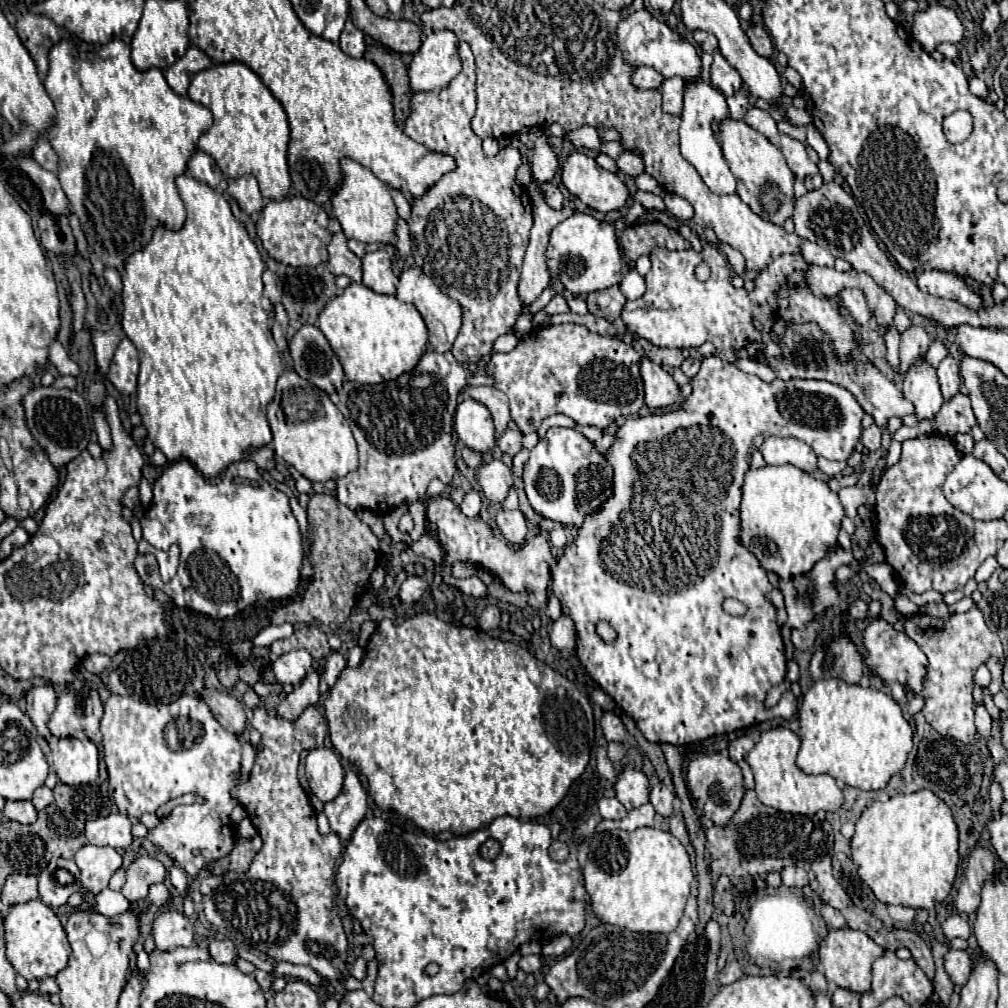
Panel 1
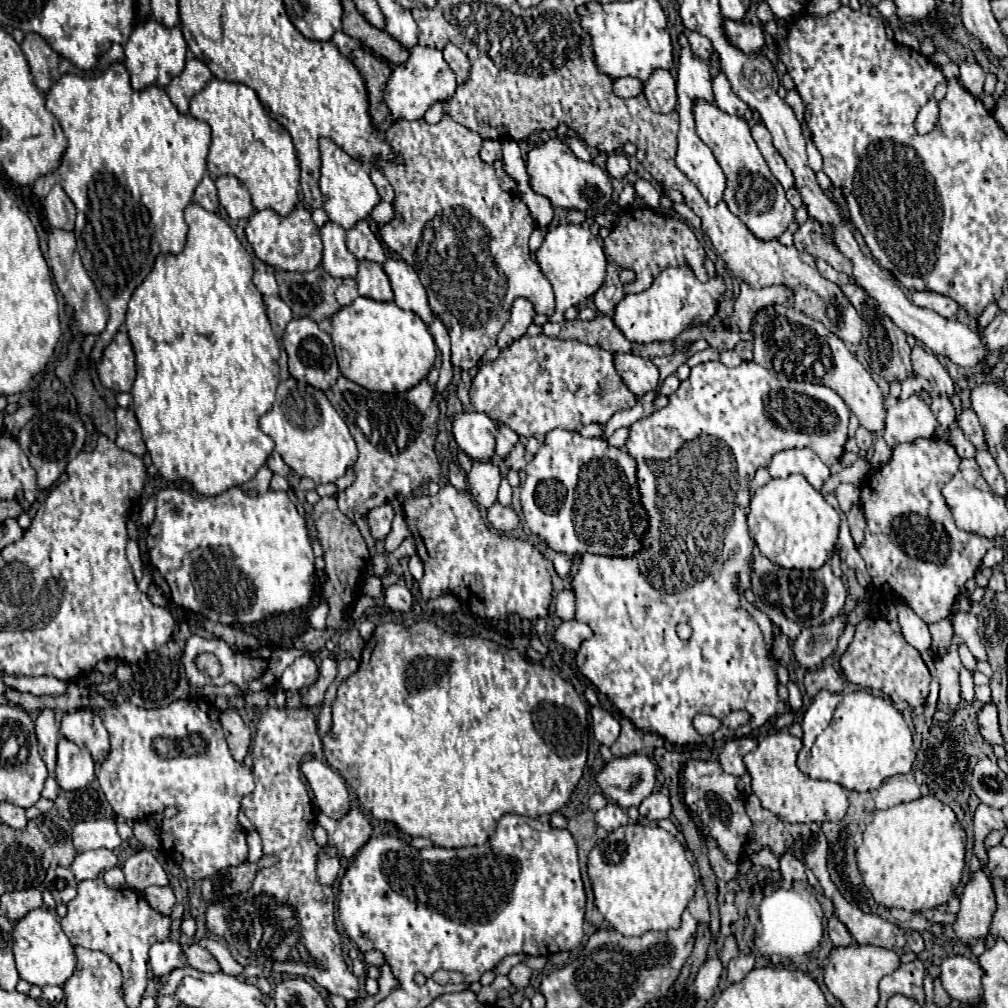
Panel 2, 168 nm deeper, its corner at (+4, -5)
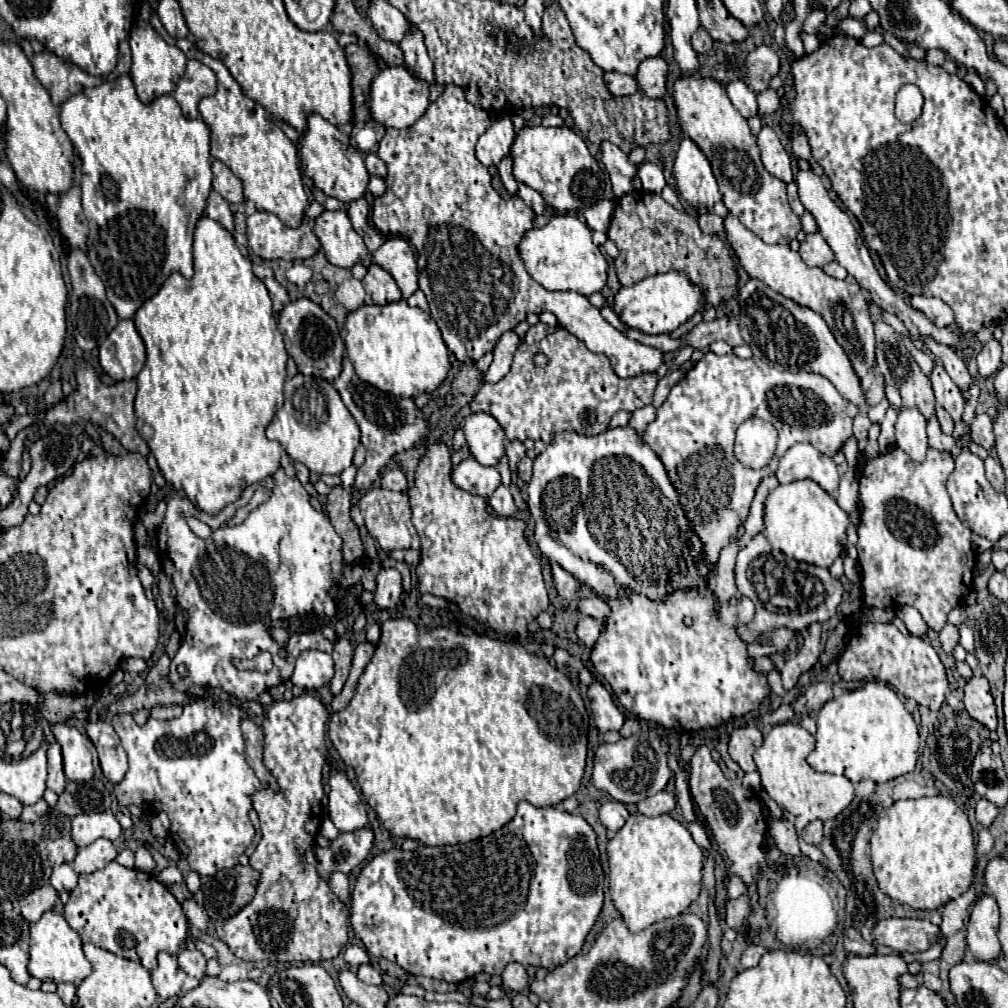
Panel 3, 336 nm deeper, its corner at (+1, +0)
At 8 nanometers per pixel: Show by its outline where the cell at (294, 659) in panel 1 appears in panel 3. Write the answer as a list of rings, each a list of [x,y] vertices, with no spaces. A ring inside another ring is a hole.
[[[307,649],[297,657],[295,673],[291,677],[293,685],[303,689],[321,689],[329,685],[335,675],[335,665],[329,653]]]

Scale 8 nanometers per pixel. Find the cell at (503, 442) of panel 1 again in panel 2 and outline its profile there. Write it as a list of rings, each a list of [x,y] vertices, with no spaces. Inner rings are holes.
[[[518,442],[518,444],[512,448],[512,452],[508,454],[508,458],[504,458],[506,466],[508,466],[508,468],[514,468],[514,470],[524,468],[524,466],[526,466],[524,452],[526,452],[526,450],[524,450],[524,444],[522,444],[522,442]]]

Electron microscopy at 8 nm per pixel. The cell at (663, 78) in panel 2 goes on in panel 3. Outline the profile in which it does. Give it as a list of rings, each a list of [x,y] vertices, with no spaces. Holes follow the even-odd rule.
[[[651,57],[639,65],[639,73],[635,73],[635,81],[639,89],[643,89],[649,97],[661,99],[665,95],[665,75],[667,63],[661,57]]]

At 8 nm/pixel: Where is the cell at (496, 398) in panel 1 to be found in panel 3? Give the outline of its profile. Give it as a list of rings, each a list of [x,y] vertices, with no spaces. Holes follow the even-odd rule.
[[[513,441],[511,445],[507,445],[505,453],[509,455],[509,467],[511,467],[513,475],[515,475],[515,473],[517,473],[517,465],[519,465],[519,461],[525,457],[525,445],[523,445],[521,441]]]

